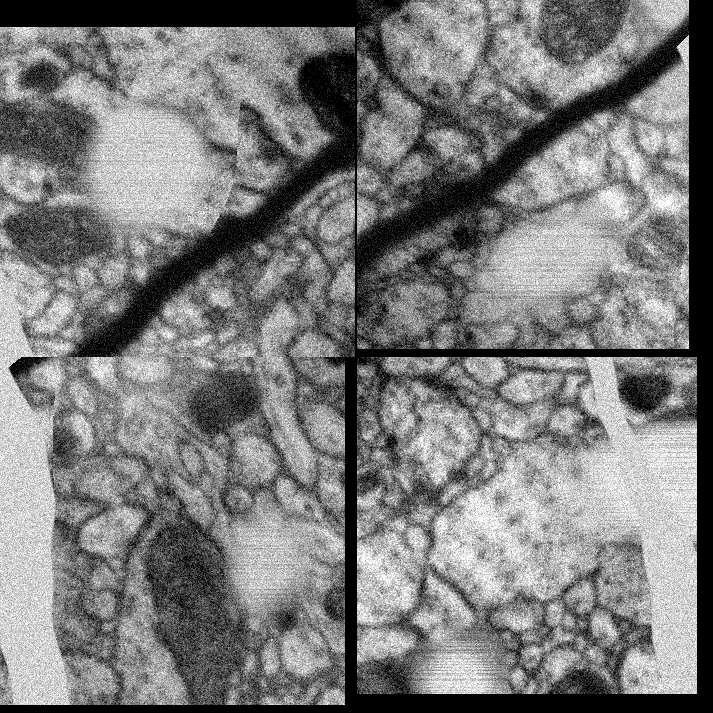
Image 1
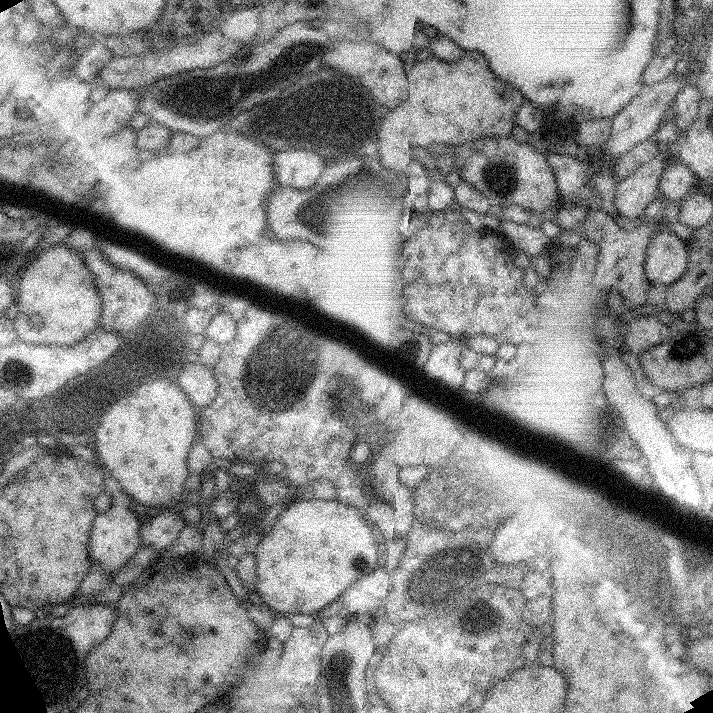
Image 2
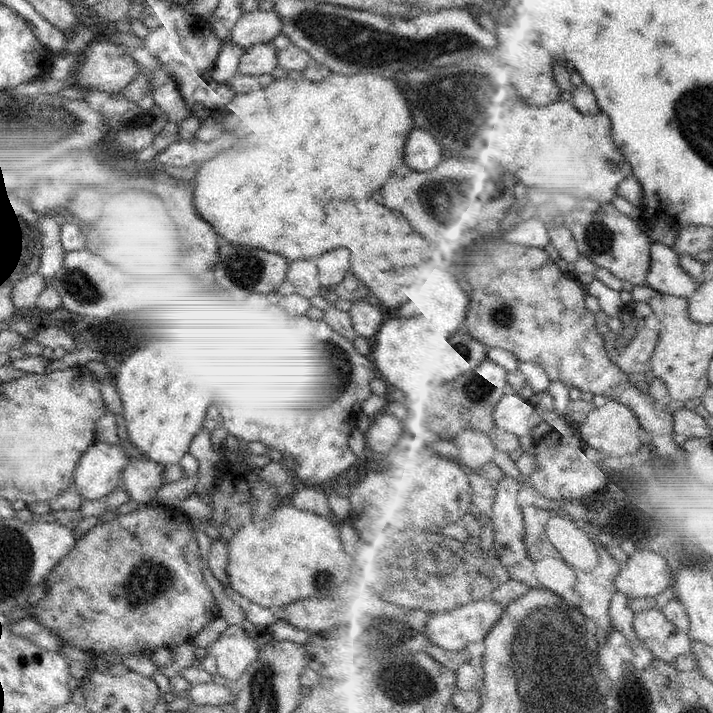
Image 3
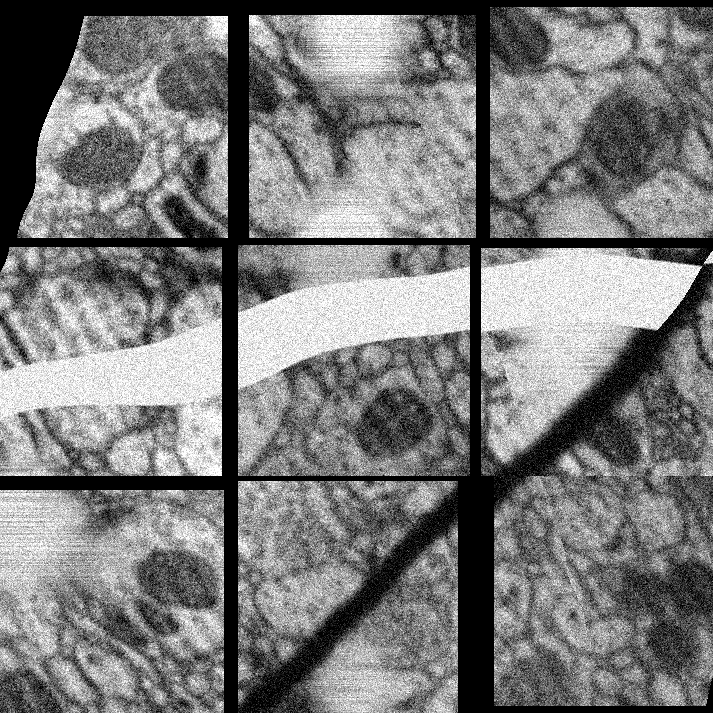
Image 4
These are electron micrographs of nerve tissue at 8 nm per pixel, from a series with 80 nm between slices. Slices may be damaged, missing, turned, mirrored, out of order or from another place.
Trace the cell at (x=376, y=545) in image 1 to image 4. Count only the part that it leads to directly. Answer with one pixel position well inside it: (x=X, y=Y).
(x=260, y=180)

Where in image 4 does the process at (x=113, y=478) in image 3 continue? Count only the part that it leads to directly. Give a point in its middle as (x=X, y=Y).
(x=129, y=457)

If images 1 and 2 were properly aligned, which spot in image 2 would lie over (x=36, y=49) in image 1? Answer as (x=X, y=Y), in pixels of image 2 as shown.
(x=289, y=36)

